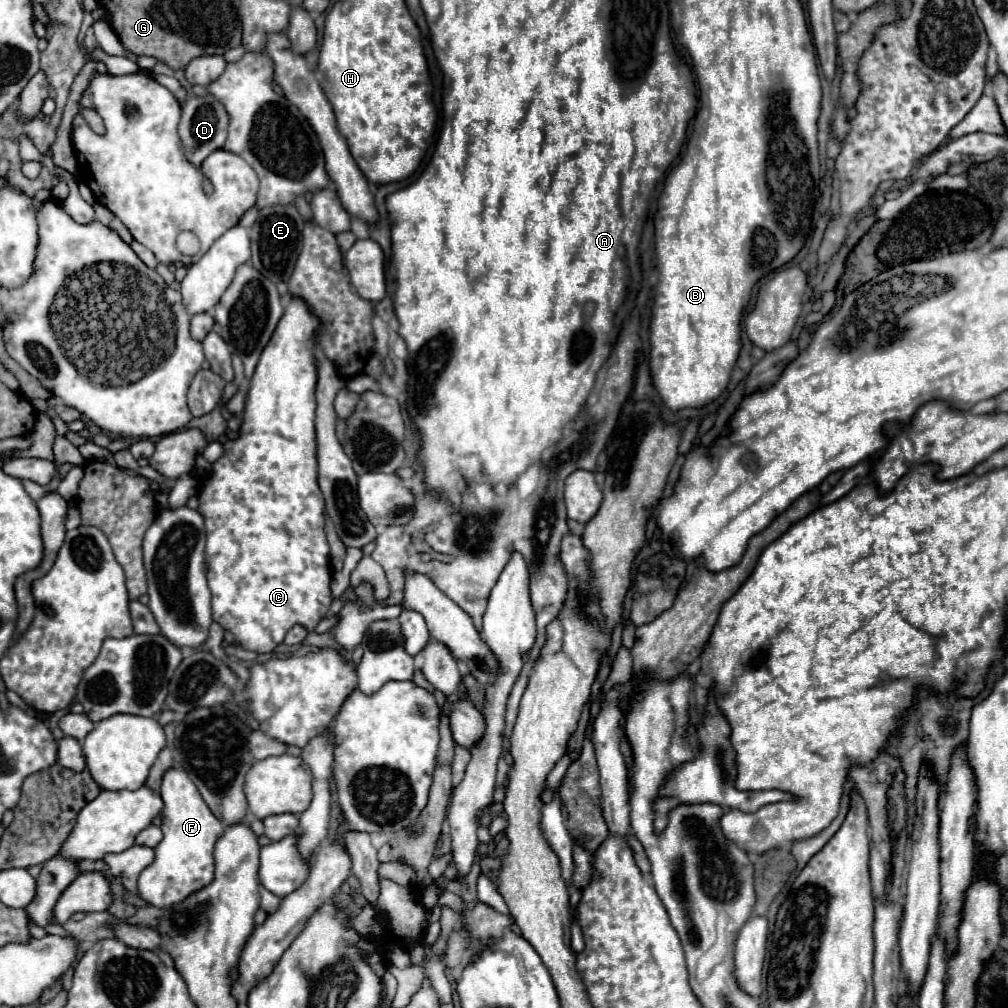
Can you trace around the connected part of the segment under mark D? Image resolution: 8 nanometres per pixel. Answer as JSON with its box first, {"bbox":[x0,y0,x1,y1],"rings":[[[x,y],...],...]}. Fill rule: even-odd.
{"bbox":[178,95,228,167],"rings":[[[212,95],[188,97],[188,101],[182,107],[182,119],[178,123],[178,135],[180,135],[180,141],[182,141],[182,151],[184,151],[186,161],[200,167],[202,161],[210,153],[224,147],[226,129],[228,129],[228,113],[226,113],[226,109],[222,107],[220,101],[216,101]]]}

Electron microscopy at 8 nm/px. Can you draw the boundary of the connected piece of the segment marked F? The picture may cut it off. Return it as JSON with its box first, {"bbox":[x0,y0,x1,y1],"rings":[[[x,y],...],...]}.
{"bbox":[138,769,224,907],"rings":[[[182,769],[166,771],[160,797],[164,801],[162,809],[162,841],[158,843],[156,859],[146,867],[138,879],[138,897],[152,907],[170,907],[184,901],[194,891],[206,887],[214,879],[214,845],[224,833],[224,823],[212,815],[200,797],[198,789]]]}

